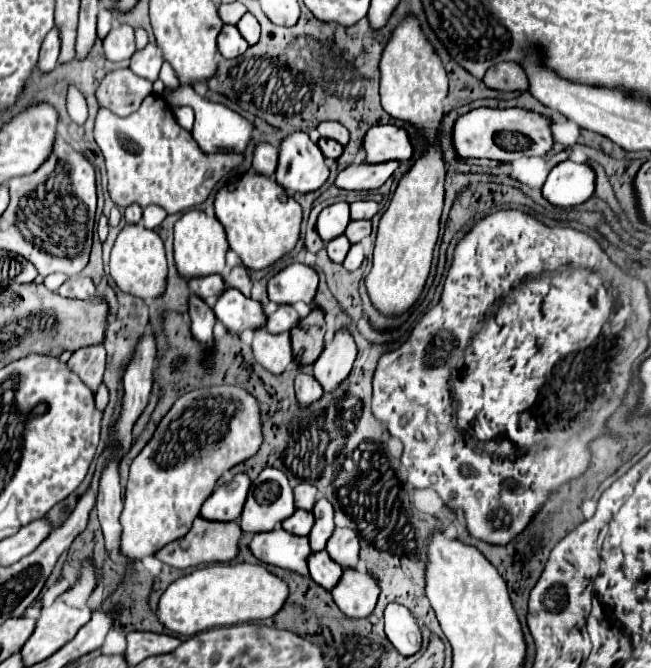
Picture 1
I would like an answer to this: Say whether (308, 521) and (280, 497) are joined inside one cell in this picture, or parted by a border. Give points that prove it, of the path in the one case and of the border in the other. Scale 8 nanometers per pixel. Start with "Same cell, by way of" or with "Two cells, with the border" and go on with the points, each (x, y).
Two cells, with the border (281, 525), (282, 521), (285, 521), (286, 519), (288, 519), (288, 517), (291, 517), (294, 514), (294, 511), (296, 511), (296, 509)

